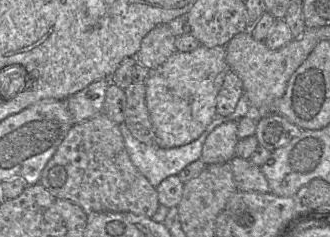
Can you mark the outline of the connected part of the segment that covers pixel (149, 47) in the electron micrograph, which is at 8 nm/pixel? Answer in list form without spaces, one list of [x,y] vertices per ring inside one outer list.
[[[167,24],[157,26],[143,37],[135,55],[136,62],[148,69],[160,66],[177,51],[175,40],[176,36]]]

